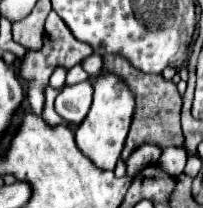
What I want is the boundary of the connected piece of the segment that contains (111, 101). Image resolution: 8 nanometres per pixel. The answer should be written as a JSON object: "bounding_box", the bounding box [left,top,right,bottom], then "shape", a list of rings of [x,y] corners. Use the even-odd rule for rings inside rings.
{"bounding_box":[76,55,134,169],"shape":[[[100,55],[86,57],[82,61],[82,67],[94,79],[94,101],[92,101],[90,113],[86,115],[86,119],[80,123],[76,131],[76,143],[78,143],[78,149],[86,157],[90,157],[90,161],[98,169],[114,169],[116,161],[120,159],[120,151],[124,147],[124,139],[130,129],[130,121],[134,113],[134,93],[132,89],[128,89],[122,77],[110,71],[104,71],[104,63]]]}

